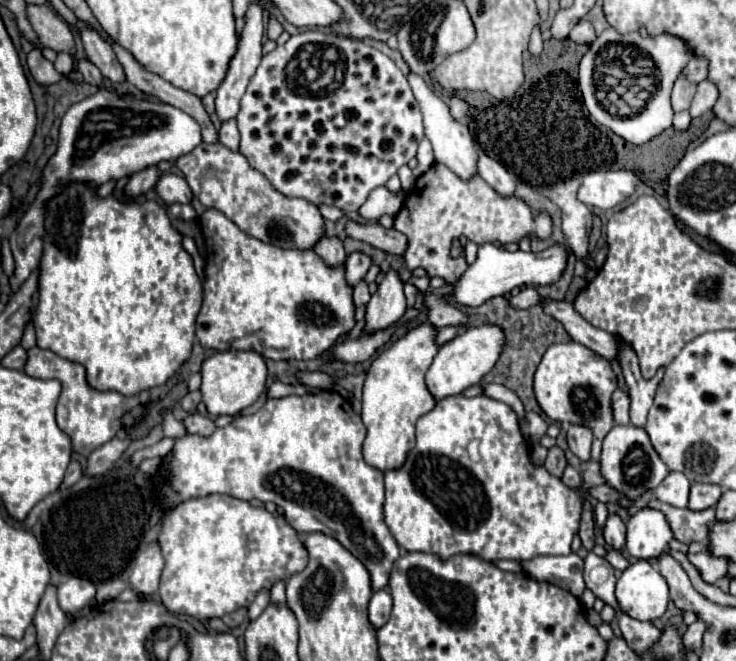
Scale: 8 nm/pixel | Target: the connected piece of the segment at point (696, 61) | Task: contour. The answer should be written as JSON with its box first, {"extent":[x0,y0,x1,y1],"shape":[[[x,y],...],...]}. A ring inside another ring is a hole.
{"extent":[683,57,709,83],"shape":[[[693,57],[693,59],[689,61],[689,65],[683,69],[683,73],[687,75],[689,81],[701,83],[701,81],[707,79],[707,69],[709,69],[709,63],[705,63],[705,59]]]}

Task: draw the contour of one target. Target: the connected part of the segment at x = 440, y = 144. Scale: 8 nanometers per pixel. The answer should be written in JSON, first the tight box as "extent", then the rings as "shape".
{"extent":[409,73,479,179],"shape":[[[409,73],[409,83],[411,83],[411,89],[415,93],[415,99],[419,101],[419,107],[423,113],[423,123],[425,123],[425,137],[433,145],[435,161],[447,165],[461,179],[473,179],[479,173],[477,169],[478,145],[475,139],[471,137],[469,129],[465,125],[453,121],[445,101],[433,93],[433,89],[423,81],[423,77]]]}

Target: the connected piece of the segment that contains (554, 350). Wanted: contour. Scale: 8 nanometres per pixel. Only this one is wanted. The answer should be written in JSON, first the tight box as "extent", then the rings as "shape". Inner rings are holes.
{"extent":[535,341,617,461],"shape":[[[575,341],[549,345],[535,371],[535,397],[543,413],[551,421],[577,423],[593,429],[591,461],[599,461],[601,443],[615,425],[611,415],[611,395],[615,389],[617,377],[611,371],[609,361]]]}

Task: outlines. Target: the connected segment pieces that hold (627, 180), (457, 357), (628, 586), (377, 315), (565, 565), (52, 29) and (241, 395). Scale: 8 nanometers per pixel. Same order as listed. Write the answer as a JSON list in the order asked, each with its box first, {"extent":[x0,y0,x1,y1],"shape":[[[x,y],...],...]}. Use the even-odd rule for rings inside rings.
[{"extent":[577,169,639,209],"shape":[[[611,169],[588,171],[582,175],[577,199],[591,207],[613,209],[617,203],[633,195],[637,183],[639,177],[633,171]]]},{"extent":[427,325,505,399],"shape":[[[477,325],[467,327],[463,333],[459,333],[449,343],[441,345],[429,371],[427,371],[427,389],[435,399],[445,399],[449,395],[459,395],[467,387],[479,383],[485,373],[489,373],[499,359],[499,353],[503,349],[505,335],[495,325]]]},{"extent":[617,559,669,621],"shape":[[[639,559],[631,563],[617,579],[617,601],[621,609],[639,619],[655,621],[667,611],[669,587],[663,575],[651,565],[651,561]]]},{"extent":[365,271,407,331],"shape":[[[387,271],[383,281],[379,283],[377,293],[371,295],[371,301],[367,303],[365,331],[389,327],[405,313],[405,309],[407,309],[407,303],[403,293],[403,281],[397,271]]]},{"extent":[521,553,585,597],"shape":[[[569,553],[569,555],[545,555],[545,557],[535,557],[531,561],[521,563],[525,573],[539,579],[539,581],[547,581],[553,583],[557,587],[565,587],[567,591],[571,591],[575,597],[581,597],[583,589],[585,589],[585,581],[583,581],[583,559],[577,553]]]},{"extent":[27,5,75,53],"shape":[[[27,5],[27,19],[37,33],[43,47],[55,49],[57,53],[75,53],[71,27],[53,11],[49,5]]]},{"extent":[201,351,267,415],"shape":[[[225,351],[211,355],[201,369],[203,383],[203,403],[207,405],[209,415],[235,415],[247,407],[251,407],[259,395],[265,391],[265,379],[267,379],[267,367],[259,353],[255,351]]]}]

